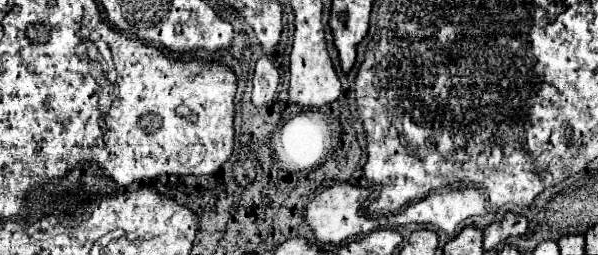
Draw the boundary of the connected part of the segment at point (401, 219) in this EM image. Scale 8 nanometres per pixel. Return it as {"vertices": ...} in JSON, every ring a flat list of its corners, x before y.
{"vertices":[[479,188,451,190,443,193,431,192,421,202,409,206,405,212,392,217,395,225,427,224,427,228,443,230,453,234,455,228,471,218,485,212,485,196]]}

